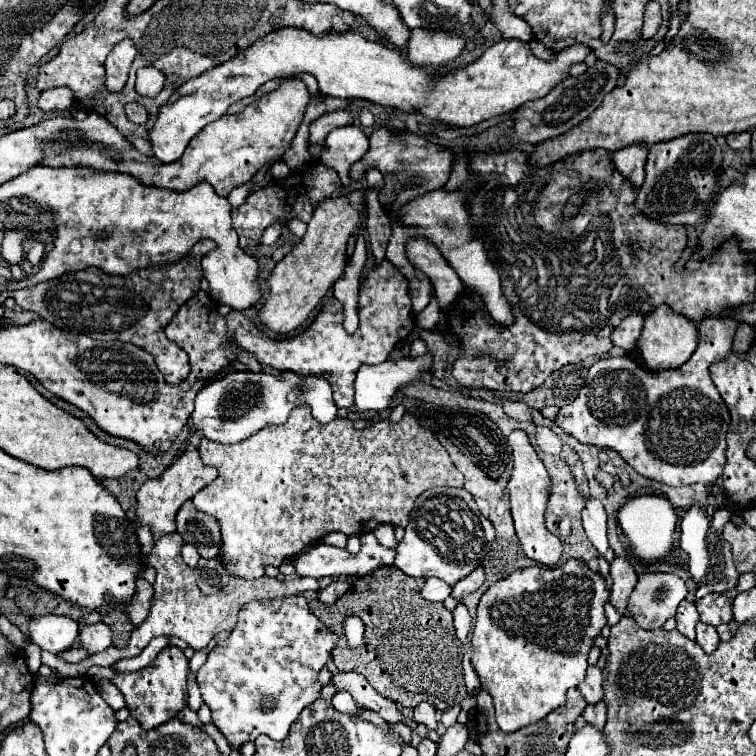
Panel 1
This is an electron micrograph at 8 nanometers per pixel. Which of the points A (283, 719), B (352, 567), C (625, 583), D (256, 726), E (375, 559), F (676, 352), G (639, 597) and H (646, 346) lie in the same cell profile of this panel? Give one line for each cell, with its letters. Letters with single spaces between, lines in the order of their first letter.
A D
B E
C
F H
G

